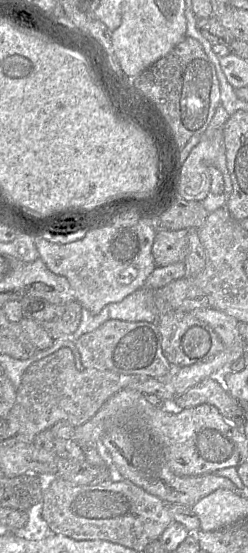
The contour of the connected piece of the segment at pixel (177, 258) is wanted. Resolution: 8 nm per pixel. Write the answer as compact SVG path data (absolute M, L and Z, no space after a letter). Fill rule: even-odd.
M157 229L152 245L152 255L156 266L167 266L184 261L189 253L188 229Z

